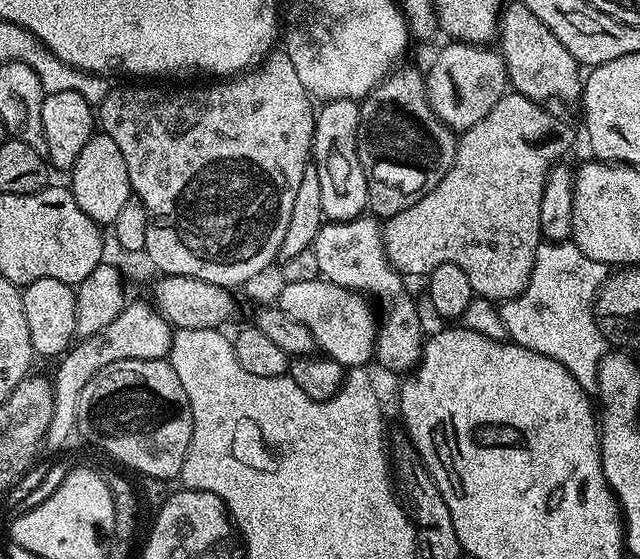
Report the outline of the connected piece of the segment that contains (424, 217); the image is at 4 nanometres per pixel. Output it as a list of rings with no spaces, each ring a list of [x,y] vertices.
[[[508,93],[477,121],[458,136],[455,160],[441,181],[417,205],[390,216],[382,224],[383,248],[400,275],[430,275],[437,265],[458,265],[469,277],[476,296],[506,301],[516,299],[529,285],[537,249],[541,242],[541,193],[547,174],[571,147],[575,135],[563,119],[558,119],[544,104],[525,95]]]

